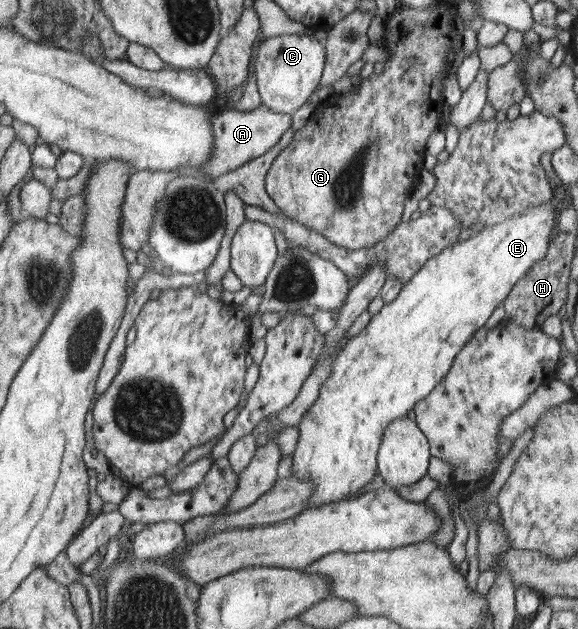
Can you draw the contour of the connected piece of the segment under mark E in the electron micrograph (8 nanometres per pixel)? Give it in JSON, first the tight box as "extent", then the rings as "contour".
{"extent":[292,201,556,507],"contour":[[[548,201],[534,205],[516,217],[484,227],[467,240],[454,243],[428,260],[417,275],[404,284],[398,296],[371,317],[362,332],[346,341],[334,359],[332,371],[322,383],[318,397],[297,426],[300,435],[292,453],[292,477],[313,485],[306,507],[322,507],[342,501],[356,495],[374,480],[385,428],[394,420],[405,418],[449,374],[465,344],[484,327],[492,312],[503,304],[526,272],[546,256],[554,226],[556,208]]]}

